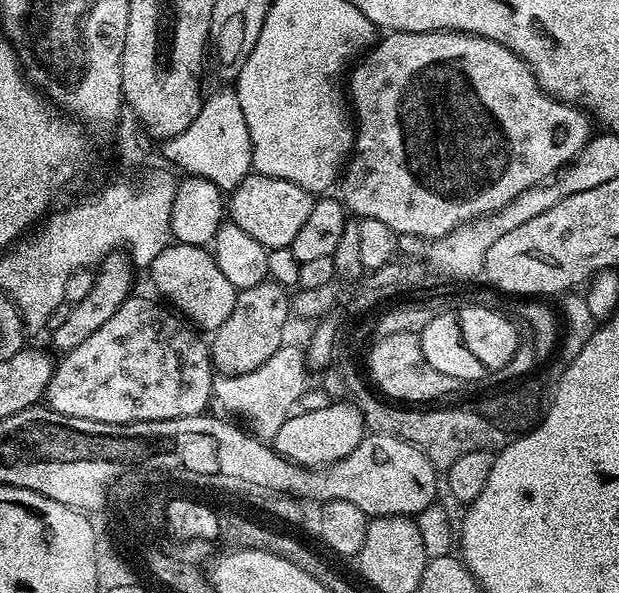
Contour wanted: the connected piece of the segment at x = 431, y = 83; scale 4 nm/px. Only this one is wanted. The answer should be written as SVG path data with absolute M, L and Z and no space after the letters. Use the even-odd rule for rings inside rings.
M391 31L384 37L387 38L384 41L382 38L378 44L368 49L362 60L349 73L349 101L353 106L357 128L353 152L346 162L345 172L341 177L341 186L343 185L341 200L348 214L356 218L381 219L381 223L386 223L397 235L404 233L422 237L428 242L436 241L439 237L449 235L466 221L476 221L478 217L505 207L509 199L517 199L517 195L521 195L525 187L533 187L533 183L545 179L545 175L553 175L553 171L569 164L579 154L581 147L585 147L587 138L592 136L592 122L584 110L574 105L567 105L564 101L558 101L557 98L543 92L535 82L535 76L531 74L527 64L513 51L509 51L509 47L493 43L493 39L450 31L445 33Z

